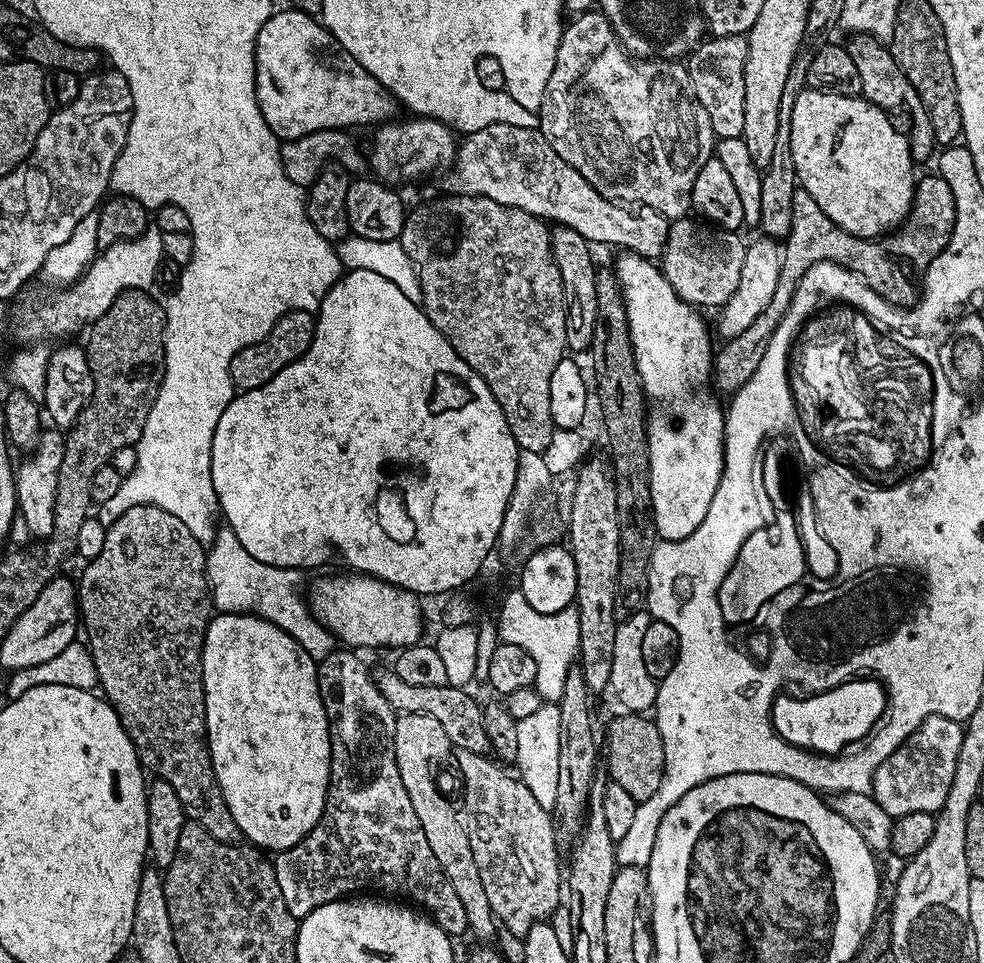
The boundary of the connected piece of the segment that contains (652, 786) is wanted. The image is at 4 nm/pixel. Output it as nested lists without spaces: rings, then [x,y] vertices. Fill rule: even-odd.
[[[619,714],[608,724],[608,733],[602,736],[602,752],[608,755],[607,779],[624,787],[637,802],[650,798],[658,790],[664,773],[662,734],[655,719],[644,714]]]

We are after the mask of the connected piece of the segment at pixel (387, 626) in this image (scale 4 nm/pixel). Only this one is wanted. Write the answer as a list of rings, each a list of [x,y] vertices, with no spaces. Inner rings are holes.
[[[348,574],[352,576],[324,576],[321,580],[311,581],[306,592],[308,609],[314,614],[314,618],[322,626],[332,631],[333,637],[340,640],[341,645],[352,650],[360,648],[388,648],[399,650],[408,648],[411,644],[421,643],[424,632],[424,612],[420,609],[421,597],[414,592],[408,592],[404,588],[397,588],[394,584],[387,584],[376,576],[363,574]]]

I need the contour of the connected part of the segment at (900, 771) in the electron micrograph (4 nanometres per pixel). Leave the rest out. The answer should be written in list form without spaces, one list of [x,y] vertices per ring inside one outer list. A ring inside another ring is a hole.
[[[931,716],[921,722],[920,727],[912,732],[878,766],[872,776],[871,795],[892,817],[918,814],[919,812],[939,812],[950,794],[950,782],[954,782],[954,766],[958,766],[958,752],[962,750],[964,729],[961,721],[945,716]]]

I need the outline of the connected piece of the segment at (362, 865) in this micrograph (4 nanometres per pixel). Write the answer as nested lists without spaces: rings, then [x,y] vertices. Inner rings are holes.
[[[334,650],[327,658],[319,661],[316,669],[316,677],[320,683],[320,697],[328,715],[332,734],[332,769],[328,775],[328,797],[324,803],[320,820],[316,825],[300,839],[296,847],[288,848],[284,852],[279,853],[274,860],[278,886],[282,890],[282,898],[286,898],[286,906],[290,910],[290,914],[297,918],[307,916],[308,913],[313,912],[318,906],[327,904],[329,900],[339,900],[347,897],[349,894],[363,893],[365,891],[364,880],[376,880],[376,876],[368,876],[368,872],[366,872],[368,870],[366,868],[366,840],[372,842],[372,838],[400,838],[400,830],[390,830],[390,828],[394,828],[394,826],[406,826],[406,824],[410,824],[414,820],[414,809],[410,804],[410,797],[406,794],[405,787],[402,786],[402,778],[399,777],[398,766],[395,762],[394,732],[398,713],[390,706],[390,702],[386,702],[386,698],[382,698],[382,690],[378,690],[378,686],[372,681],[370,668],[367,668],[356,656],[359,655],[352,650]]]

